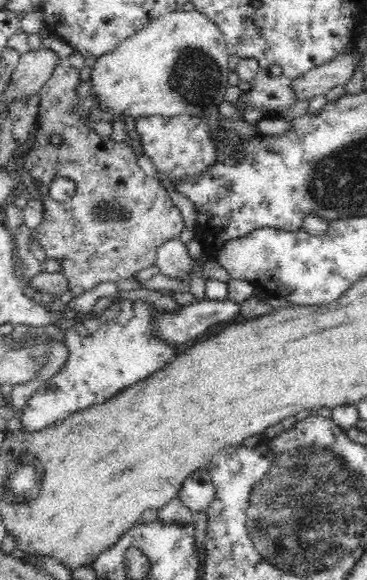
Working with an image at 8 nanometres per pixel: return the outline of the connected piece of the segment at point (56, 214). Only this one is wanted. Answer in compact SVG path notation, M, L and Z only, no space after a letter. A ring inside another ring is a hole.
M60 59L50 79L38 92L40 105L35 128L36 141L23 163L23 168L38 184L44 207L43 222L32 233L33 239L47 258L60 262L62 272L68 278L72 298L93 290L101 282L118 283L122 278L135 277L140 270L155 265L161 246L173 238L179 238L185 228L181 212L173 204L169 192L158 180L150 178L139 168L131 145L99 135L89 128L89 118L83 121L82 117L73 113L73 106L81 103L82 99L75 92L80 83L79 70L72 67L67 59ZM51 136L61 136L62 142L54 146ZM59 177L68 178L77 185L75 196L65 202L57 202L49 194L51 184Z

